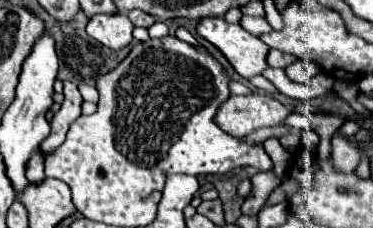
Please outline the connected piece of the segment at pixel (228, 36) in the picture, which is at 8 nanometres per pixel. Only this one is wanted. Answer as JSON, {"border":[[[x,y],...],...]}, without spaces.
{"border":[[[220,16],[202,18],[196,32],[200,38],[216,46],[240,76],[252,78],[268,68],[266,56],[270,48],[240,24],[230,24]]]}

